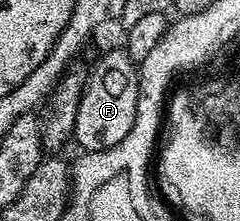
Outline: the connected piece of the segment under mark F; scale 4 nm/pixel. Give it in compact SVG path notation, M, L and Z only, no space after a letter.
M126 50L111 51L108 55L103 55L95 63L95 68L90 68L87 84L81 97L81 105L77 109L75 118L75 130L73 132L74 142L79 142L83 146L84 152L104 151L121 141L133 129L133 121L137 113L137 97L139 96L139 73L137 64L127 56Z

